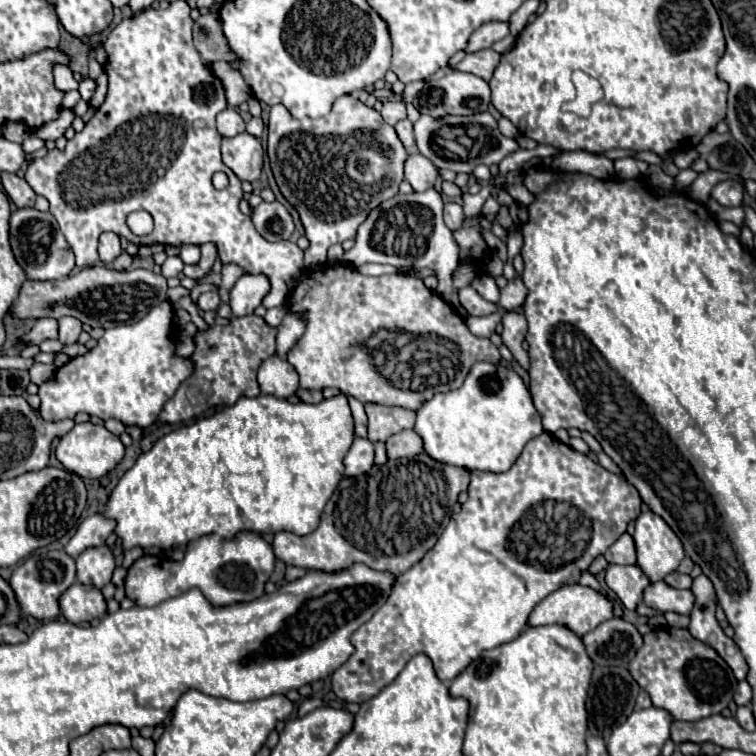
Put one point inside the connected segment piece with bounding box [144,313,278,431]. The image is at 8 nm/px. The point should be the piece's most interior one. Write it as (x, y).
(226, 358)

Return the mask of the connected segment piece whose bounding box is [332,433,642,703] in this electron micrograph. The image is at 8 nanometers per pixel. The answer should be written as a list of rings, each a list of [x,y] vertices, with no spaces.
[[[550,433],[528,441],[518,461],[506,473],[472,471],[468,501],[460,513],[450,517],[448,527],[430,553],[426,553],[418,565],[396,577],[394,593],[386,605],[352,635],[350,641],[356,651],[350,661],[332,675],[336,697],[348,703],[368,701],[390,685],[410,657],[420,651],[434,661],[438,677],[448,685],[478,659],[482,651],[514,641],[526,629],[530,613],[544,597],[564,585],[578,583],[590,563],[598,555],[604,555],[606,549],[626,533],[628,523],[640,515],[640,505],[642,499],[638,491],[622,475],[606,471]]]

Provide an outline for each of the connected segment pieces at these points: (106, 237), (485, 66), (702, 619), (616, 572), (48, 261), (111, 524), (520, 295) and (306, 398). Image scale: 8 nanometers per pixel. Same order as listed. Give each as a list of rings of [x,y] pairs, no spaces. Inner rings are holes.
[[[102,233],[100,237],[100,245],[98,245],[98,255],[100,255],[100,261],[104,265],[112,265],[114,259],[122,253],[122,247],[120,247],[120,237],[116,233]]]
[[[484,49],[484,51],[478,51],[478,53],[472,53],[472,55],[466,55],[458,65],[456,69],[458,71],[466,71],[466,73],[472,73],[472,75],[478,75],[482,77],[484,81],[490,81],[496,65],[500,61],[500,55],[494,51],[494,49]]]
[[[704,575],[696,577],[694,585],[692,585],[692,593],[696,595],[696,603],[690,613],[688,631],[692,633],[692,637],[710,645],[730,665],[736,679],[744,681],[746,679],[746,661],[744,661],[742,653],[738,653],[738,645],[734,645],[734,641],[724,635],[722,627],[718,625],[718,621],[714,617],[718,603],[716,603],[714,587],[710,585],[710,579]]]
[[[608,565],[606,583],[626,609],[636,611],[638,603],[642,603],[644,589],[650,585],[650,579],[636,565]]]
[[[16,209],[10,217],[10,245],[16,255],[18,265],[26,271],[30,279],[52,281],[62,279],[74,269],[74,253],[66,243],[54,215],[50,211],[38,209]]]
[[[102,513],[90,515],[80,523],[76,535],[70,539],[70,543],[64,547],[64,551],[70,553],[72,557],[78,557],[84,549],[102,545],[108,539],[108,535],[114,531],[114,527],[116,527],[116,521],[108,519],[106,515],[102,515]]]
[[[514,277],[514,279],[510,279],[510,281],[506,283],[506,287],[500,291],[500,301],[498,301],[498,305],[500,305],[502,309],[506,309],[506,311],[516,311],[516,309],[520,309],[522,303],[526,301],[526,293],[528,293],[528,289],[526,289],[526,285],[522,283],[522,279],[520,279],[520,277]]]
[[[298,389],[296,391],[296,397],[304,403],[320,403],[324,397],[322,397],[322,391],[308,391],[308,389]]]

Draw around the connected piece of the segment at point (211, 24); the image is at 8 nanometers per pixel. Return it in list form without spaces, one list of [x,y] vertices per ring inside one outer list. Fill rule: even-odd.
[[[216,13],[200,15],[194,23],[194,47],[204,61],[228,61],[234,57],[222,37],[220,19]]]

